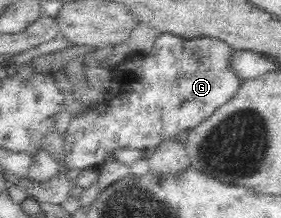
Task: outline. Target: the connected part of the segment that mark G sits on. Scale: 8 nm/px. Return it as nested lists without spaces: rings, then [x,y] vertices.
[[[163,32],[153,40],[149,53],[130,55],[114,67],[109,67],[109,87],[105,85],[101,89],[101,107],[93,109],[78,100],[79,109],[71,115],[64,135],[63,170],[99,170],[107,162],[116,161],[117,153],[123,149],[139,149],[141,152],[147,149],[152,152],[164,142],[173,141],[180,133],[194,131],[237,95],[244,79],[233,66],[236,50],[217,36],[180,36]]]

